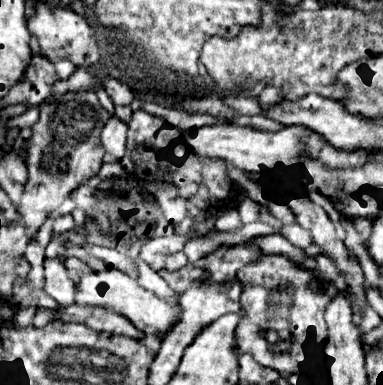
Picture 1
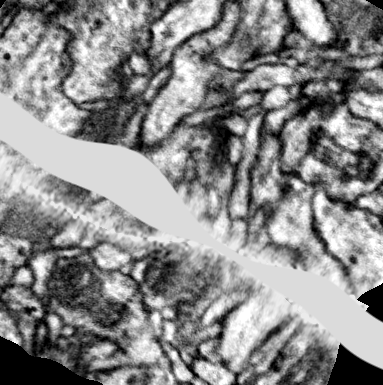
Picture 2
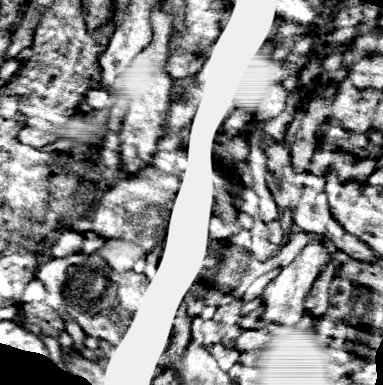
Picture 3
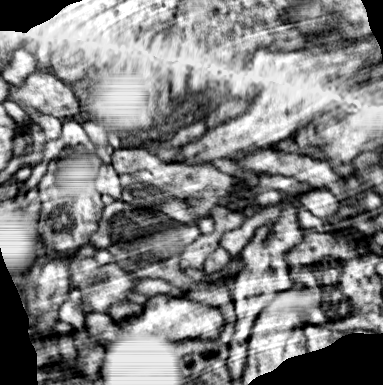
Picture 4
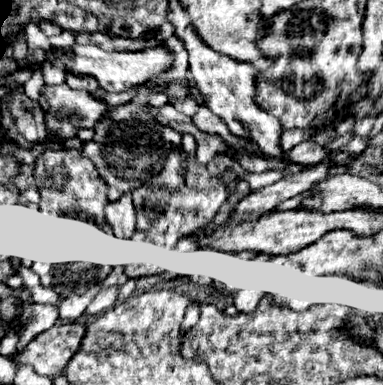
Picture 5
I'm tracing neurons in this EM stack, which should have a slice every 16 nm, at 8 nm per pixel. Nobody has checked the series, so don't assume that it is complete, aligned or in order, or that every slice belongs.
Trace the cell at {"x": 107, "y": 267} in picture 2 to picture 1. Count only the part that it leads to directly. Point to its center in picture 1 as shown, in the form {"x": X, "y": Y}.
{"x": 113, "y": 139}

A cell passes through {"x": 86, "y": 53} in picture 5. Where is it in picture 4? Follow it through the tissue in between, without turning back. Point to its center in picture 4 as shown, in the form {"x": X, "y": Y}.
{"x": 163, "y": 318}

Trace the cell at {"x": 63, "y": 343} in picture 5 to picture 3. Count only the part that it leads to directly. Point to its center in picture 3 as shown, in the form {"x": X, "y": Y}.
{"x": 2, "y": 281}

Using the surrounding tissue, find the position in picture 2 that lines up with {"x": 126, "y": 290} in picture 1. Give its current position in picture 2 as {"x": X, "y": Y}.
{"x": 251, "y": 315}

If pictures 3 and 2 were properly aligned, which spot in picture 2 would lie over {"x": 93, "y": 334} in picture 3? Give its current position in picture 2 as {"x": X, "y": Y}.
{"x": 71, "y": 322}

